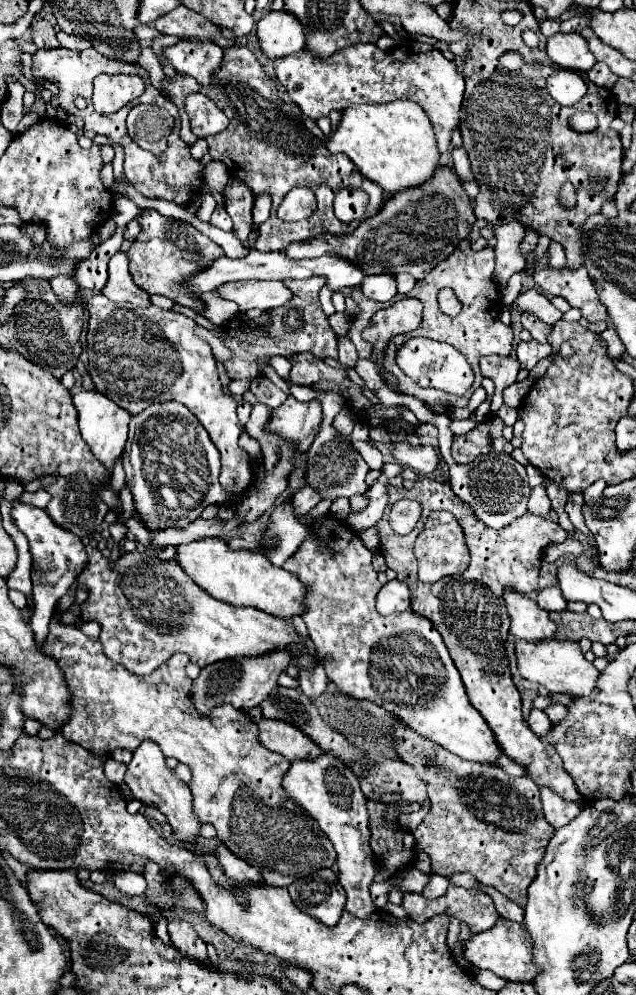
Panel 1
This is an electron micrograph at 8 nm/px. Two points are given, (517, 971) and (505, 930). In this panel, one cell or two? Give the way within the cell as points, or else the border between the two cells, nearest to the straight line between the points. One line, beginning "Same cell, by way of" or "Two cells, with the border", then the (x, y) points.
Same cell, by way of (511, 949)

